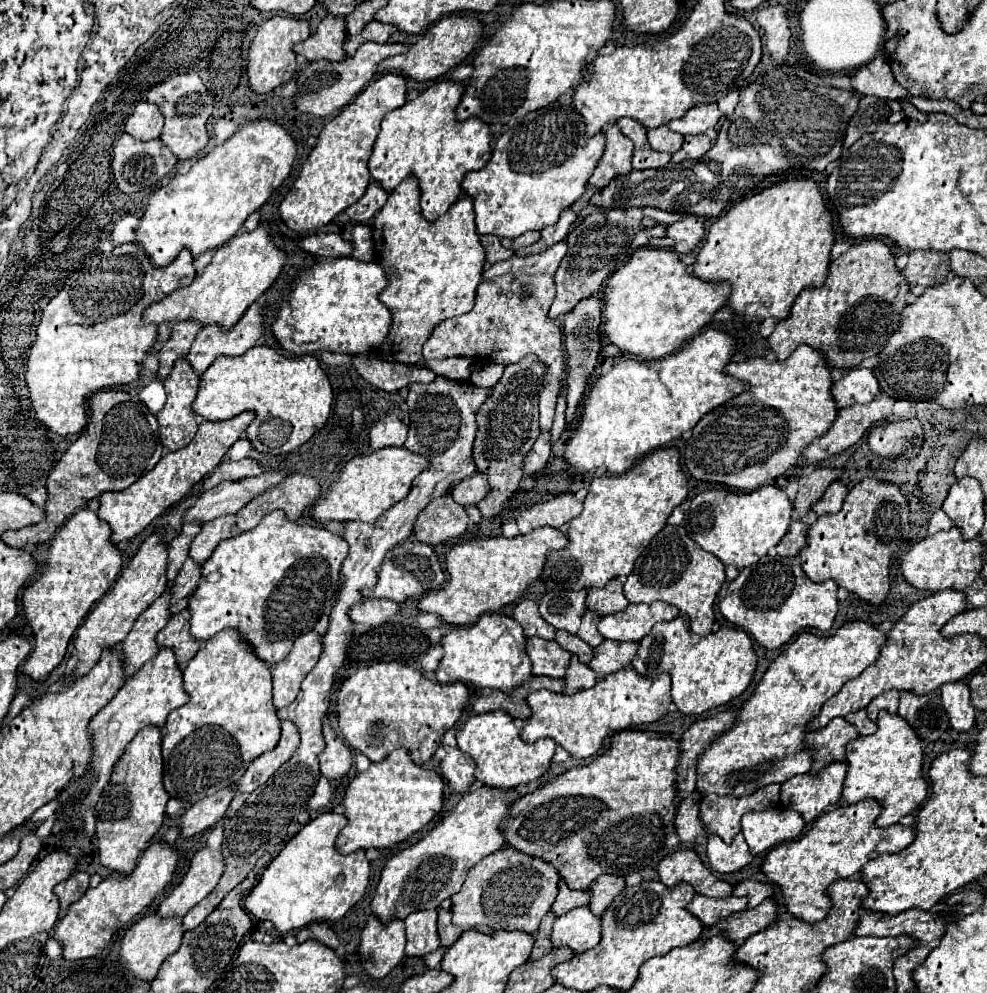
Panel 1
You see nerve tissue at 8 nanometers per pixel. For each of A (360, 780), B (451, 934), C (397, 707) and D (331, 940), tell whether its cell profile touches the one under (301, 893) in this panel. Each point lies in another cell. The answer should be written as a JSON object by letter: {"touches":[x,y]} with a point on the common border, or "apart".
{"A":{"touches":[336,840]},"B":"apart","C":"apart","D":{"touches":[313,923]}}

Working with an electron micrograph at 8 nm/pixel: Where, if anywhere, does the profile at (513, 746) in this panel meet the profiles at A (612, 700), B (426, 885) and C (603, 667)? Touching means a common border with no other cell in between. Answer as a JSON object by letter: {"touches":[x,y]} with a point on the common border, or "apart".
{"A":{"touches":[536,740]},"B":{"touches":[496,787]},"C":"apart"}

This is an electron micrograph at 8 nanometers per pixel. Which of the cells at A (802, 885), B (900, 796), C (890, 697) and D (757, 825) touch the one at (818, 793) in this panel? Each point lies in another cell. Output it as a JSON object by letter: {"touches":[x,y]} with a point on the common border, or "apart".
{"A":{"touches":[822,812]},"B":{"touches":[844,779]},"C":"apart","D":{"touches":[796,811]}}

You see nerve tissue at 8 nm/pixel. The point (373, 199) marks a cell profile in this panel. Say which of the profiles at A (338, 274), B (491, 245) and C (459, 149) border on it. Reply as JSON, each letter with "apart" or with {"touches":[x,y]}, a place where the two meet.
{"A":"apart","B":"apart","C":{"touches":[380,186]}}

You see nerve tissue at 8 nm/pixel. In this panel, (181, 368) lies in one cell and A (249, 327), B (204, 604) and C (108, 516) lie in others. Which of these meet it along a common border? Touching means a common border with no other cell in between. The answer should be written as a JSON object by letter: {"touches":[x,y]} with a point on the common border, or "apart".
{"A":{"touches":[192,367]},"B":"apart","C":{"touches":[189,443]}}

